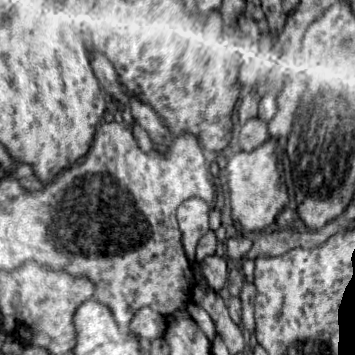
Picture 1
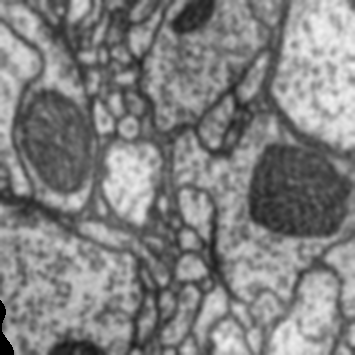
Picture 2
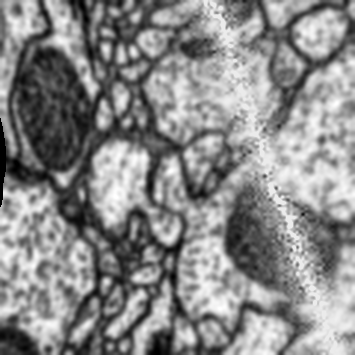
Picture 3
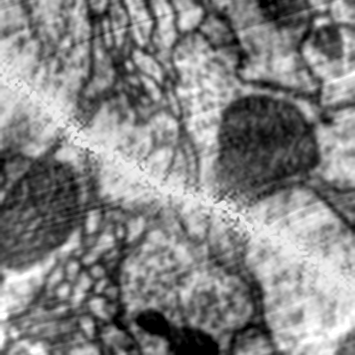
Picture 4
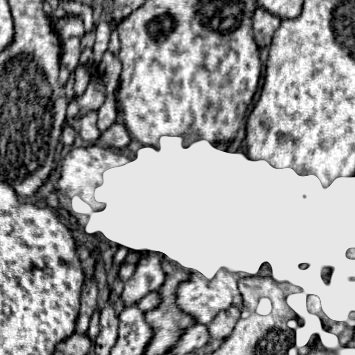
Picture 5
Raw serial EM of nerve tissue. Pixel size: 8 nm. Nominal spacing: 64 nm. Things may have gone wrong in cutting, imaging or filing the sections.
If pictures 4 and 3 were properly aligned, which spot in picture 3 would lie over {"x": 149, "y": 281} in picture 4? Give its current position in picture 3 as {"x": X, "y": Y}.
{"x": 175, "y": 83}

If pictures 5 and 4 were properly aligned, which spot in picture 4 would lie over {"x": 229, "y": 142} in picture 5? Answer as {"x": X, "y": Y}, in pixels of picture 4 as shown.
{"x": 228, "y": 241}

